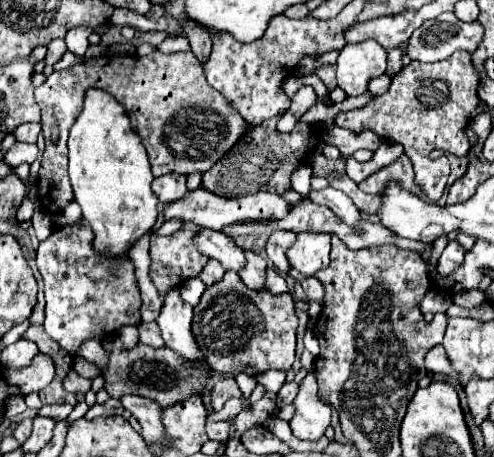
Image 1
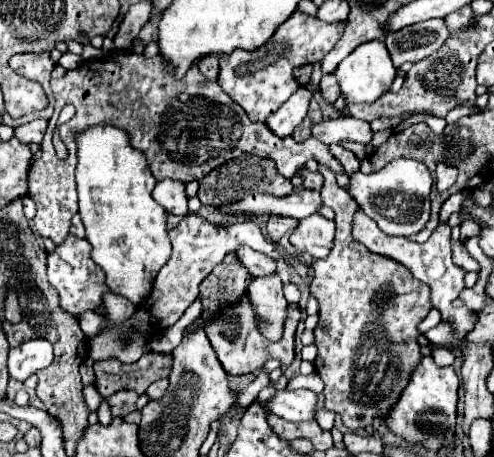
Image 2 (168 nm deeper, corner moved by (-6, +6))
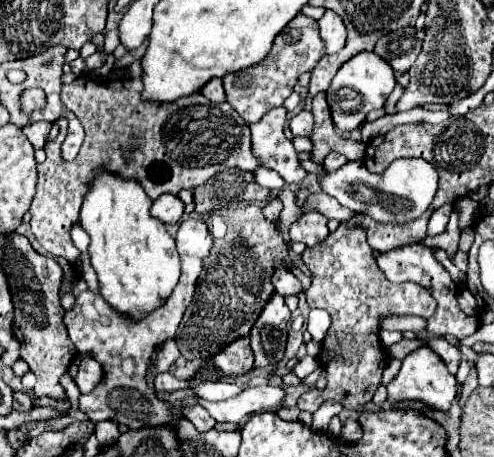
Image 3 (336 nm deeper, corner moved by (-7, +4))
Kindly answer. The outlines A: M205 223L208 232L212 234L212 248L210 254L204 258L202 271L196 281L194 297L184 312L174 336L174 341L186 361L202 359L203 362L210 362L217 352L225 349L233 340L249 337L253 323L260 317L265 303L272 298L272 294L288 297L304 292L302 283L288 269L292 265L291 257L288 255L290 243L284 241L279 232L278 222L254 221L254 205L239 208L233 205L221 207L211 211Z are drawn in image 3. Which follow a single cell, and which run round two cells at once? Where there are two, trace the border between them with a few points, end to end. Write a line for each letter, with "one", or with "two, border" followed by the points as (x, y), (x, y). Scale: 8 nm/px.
A: two, border (287, 269), (277, 265), (272, 270), (271, 283), (275, 293)

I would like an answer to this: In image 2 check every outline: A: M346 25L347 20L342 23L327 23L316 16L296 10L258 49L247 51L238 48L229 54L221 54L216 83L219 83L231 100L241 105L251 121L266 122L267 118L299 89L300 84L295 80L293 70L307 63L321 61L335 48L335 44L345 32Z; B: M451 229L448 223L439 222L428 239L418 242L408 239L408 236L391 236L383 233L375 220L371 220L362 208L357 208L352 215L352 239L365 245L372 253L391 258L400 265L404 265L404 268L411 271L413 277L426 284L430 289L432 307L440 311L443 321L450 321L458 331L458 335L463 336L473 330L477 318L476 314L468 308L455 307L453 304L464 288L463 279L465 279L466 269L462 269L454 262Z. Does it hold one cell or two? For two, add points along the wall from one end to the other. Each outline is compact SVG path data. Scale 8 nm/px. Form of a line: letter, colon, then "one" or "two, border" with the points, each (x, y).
A: one
B: one

